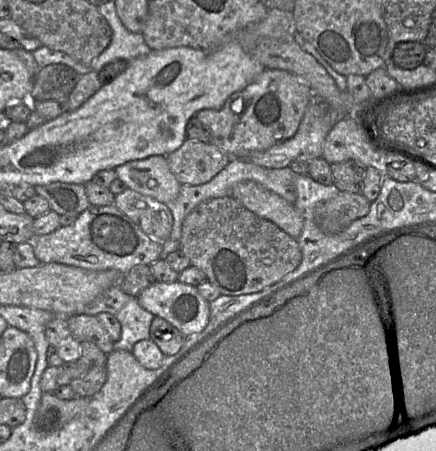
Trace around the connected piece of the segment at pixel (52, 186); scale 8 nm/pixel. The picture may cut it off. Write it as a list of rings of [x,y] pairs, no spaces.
[[[53,182],[34,187],[36,195],[46,199],[50,210],[58,215],[78,215],[90,206],[82,184]]]

